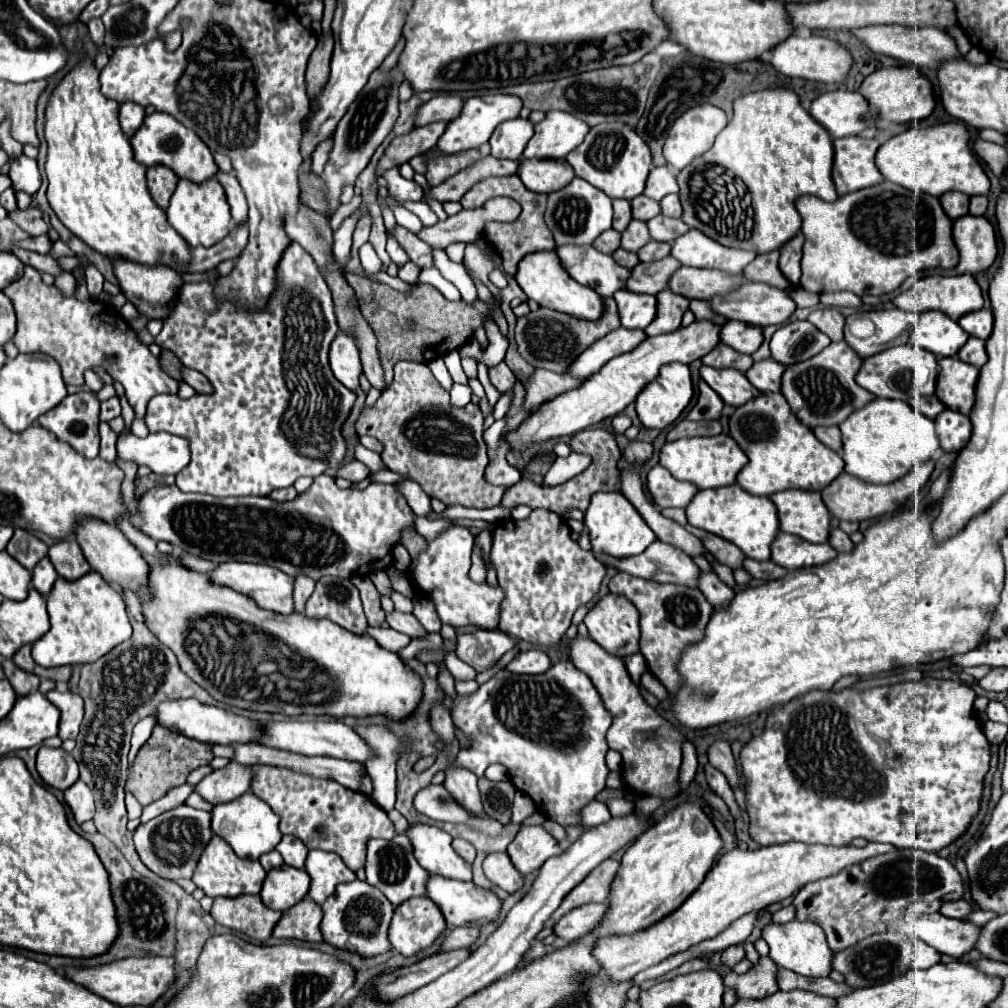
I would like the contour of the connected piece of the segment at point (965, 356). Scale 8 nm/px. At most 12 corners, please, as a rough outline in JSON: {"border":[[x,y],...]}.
{"border":[[970,336],[958,358],[982,368],[986,350],[980,338]]}

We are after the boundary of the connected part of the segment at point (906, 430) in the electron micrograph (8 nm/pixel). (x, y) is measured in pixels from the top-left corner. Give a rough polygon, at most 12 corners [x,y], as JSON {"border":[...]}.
{"border":[[874,398],[840,424],[844,470],[890,484],[942,454],[934,422]]}

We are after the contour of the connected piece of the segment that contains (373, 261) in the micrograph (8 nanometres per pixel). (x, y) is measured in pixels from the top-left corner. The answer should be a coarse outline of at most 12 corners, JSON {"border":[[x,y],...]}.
{"border":[[370,242],[360,248],[364,270],[372,276],[382,270],[382,262]]}

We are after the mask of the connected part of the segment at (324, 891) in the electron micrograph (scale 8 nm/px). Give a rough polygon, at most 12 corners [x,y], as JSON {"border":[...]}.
{"border":[[308,852],[308,896],[316,904],[356,874],[338,854]]}

